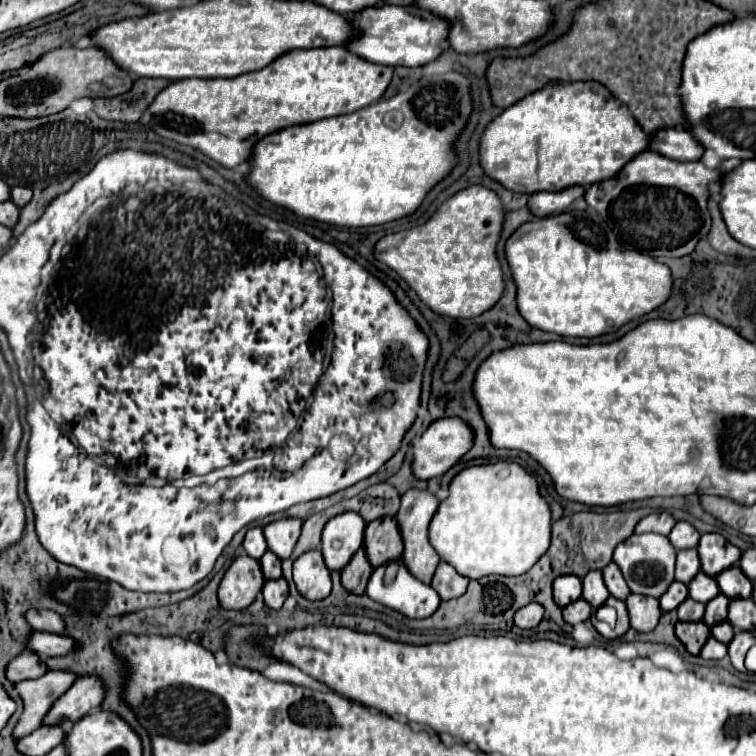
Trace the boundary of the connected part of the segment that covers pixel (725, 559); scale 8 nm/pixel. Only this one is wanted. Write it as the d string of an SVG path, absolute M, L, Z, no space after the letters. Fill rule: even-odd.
M719 533L701 535L697 549L699 549L699 557L701 557L701 569L709 577L717 577L717 573L721 573L721 569L729 569L729 565L735 565L741 559L741 549L731 545Z

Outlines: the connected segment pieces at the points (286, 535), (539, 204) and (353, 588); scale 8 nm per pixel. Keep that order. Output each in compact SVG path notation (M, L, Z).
M283 517L265 527L267 545L279 559L287 559L291 555L297 539L301 535L301 525L303 525L303 519Z
M569 187L563 189L559 193L533 193L529 197L529 209L533 211L535 217L545 217L545 215L553 215L553 213L561 213L563 209L567 209L575 199L585 195L585 187Z
M359 549L353 555L353 559L347 563L347 567L341 571L341 583L347 591L355 595L363 595L371 573L373 573L373 567L369 565L369 559L365 557L365 549Z

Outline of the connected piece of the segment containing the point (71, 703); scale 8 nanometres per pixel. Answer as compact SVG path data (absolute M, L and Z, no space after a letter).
M79 677L75 683L53 703L41 725L75 723L83 715L97 711L103 699L103 683L97 677Z

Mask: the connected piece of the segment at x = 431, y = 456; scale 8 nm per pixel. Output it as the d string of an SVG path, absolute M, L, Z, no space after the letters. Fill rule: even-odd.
M459 417L451 419L439 419L429 425L429 429L417 439L415 443L415 455L413 455L413 473L419 479L433 479L445 475L453 465L459 463L459 459L473 447L475 433L473 429Z

